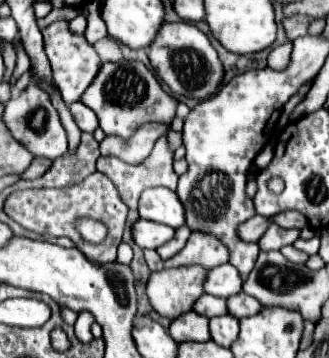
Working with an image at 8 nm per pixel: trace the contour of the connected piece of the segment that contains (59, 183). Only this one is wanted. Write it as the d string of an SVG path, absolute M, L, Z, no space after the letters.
M82 133L80 147L76 155L66 157L64 161L54 161L52 167L38 179L26 181L28 187L66 187L82 181L96 171L96 159L100 157L98 141L90 133Z

